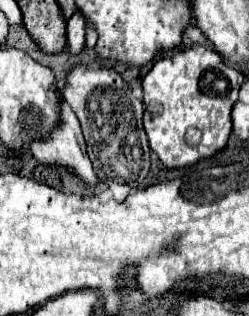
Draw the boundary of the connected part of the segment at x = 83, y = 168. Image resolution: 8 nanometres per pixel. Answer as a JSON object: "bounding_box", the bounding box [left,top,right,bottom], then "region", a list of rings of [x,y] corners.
{"bounding_box":[29,97,97,185],"region":[[[63,97],[59,103],[59,125],[55,125],[55,129],[47,137],[31,141],[29,147],[39,163],[65,165],[73,169],[87,185],[97,183],[91,161],[87,157],[79,121]]]}

